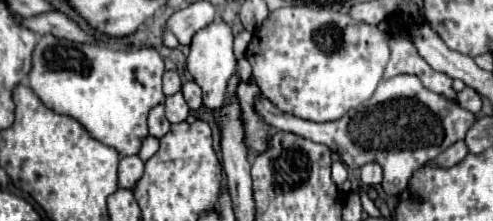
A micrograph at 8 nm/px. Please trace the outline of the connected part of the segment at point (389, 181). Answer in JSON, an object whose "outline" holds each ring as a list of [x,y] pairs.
{"outline":[[[414,75],[384,79],[366,103],[350,109],[342,119],[334,123],[312,123],[298,119],[280,111],[262,95],[258,95],[254,109],[258,117],[270,127],[296,133],[300,137],[312,139],[314,143],[328,145],[350,169],[362,167],[370,161],[380,163],[384,169],[382,189],[388,195],[400,195],[406,189],[410,175],[418,167],[438,157],[458,139],[464,139],[466,131],[476,121],[474,113],[462,109],[454,101],[446,101],[444,97],[428,91]]]}

